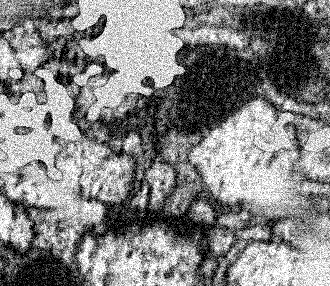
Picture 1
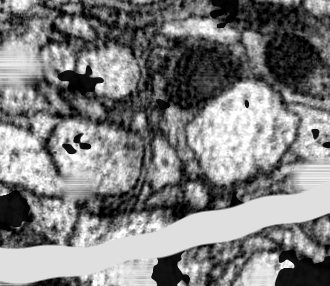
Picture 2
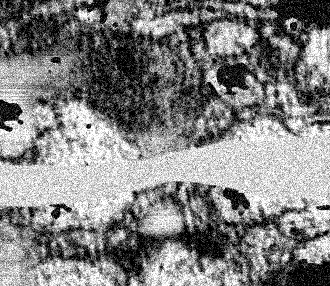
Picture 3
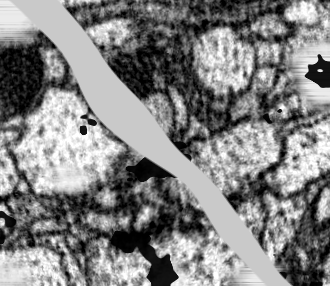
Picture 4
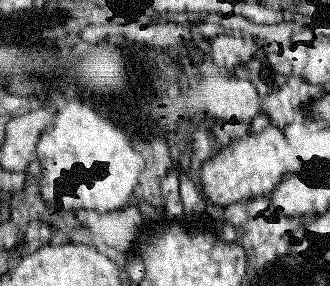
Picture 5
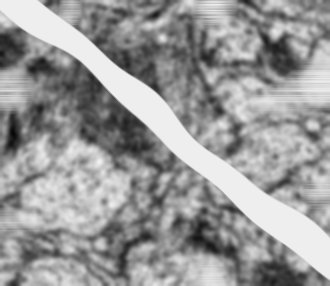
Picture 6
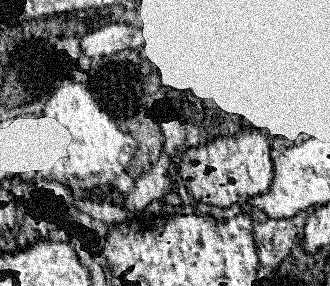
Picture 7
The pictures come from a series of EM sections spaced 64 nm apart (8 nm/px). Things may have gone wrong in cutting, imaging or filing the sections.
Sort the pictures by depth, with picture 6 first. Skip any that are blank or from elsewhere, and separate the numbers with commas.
6, 3, 5, 1, 2, 7, 4

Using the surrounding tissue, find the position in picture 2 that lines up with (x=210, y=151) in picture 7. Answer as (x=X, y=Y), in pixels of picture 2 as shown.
(x=124, y=134)

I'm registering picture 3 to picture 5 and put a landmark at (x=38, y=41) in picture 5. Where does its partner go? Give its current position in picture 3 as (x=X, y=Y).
(x=37, y=16)

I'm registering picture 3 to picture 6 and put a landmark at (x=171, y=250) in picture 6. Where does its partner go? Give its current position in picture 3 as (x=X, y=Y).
(x=179, y=257)

